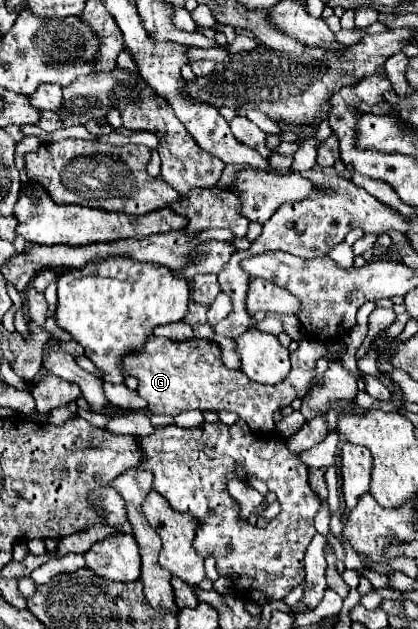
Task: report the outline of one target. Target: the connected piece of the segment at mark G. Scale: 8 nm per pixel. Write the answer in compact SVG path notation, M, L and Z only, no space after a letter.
M150 337L144 345L144 353L134 353L126 359L126 375L134 375L140 381L138 395L148 401L148 409L154 415L168 413L172 417L190 411L234 411L246 421L246 425L256 435L268 435L274 431L274 413L290 405L298 395L304 397L312 377L316 361L324 355L324 343L316 339L300 339L300 347L290 353L292 371L278 385L262 385L246 379L242 371L228 369L220 359L220 349L214 341L208 339L190 339L190 341L170 341L162 337Z

